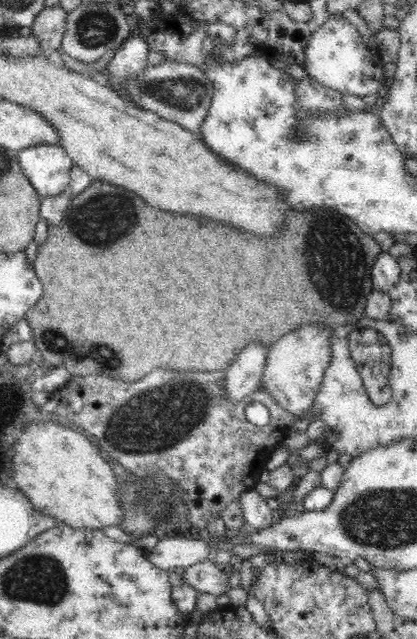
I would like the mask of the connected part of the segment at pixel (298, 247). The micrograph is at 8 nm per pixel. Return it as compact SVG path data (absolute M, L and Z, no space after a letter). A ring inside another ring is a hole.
M101 180L91 181L89 187L73 197L61 223L48 226L48 236L36 251L33 266L42 282L43 293L35 307L27 311L24 319L31 326L32 339L36 343L38 352L47 363L52 365L51 367L65 367L73 376L105 374L115 379L135 383L155 369L223 371L233 363L233 360L247 345L251 345L255 341L259 341L263 345L271 345L283 335L287 335L307 323L318 323L318 325L334 328L349 323L353 324L361 317L365 317L367 297L373 291L371 267L373 267L377 255L382 252L379 243L373 241L369 235L365 235L363 229L359 229L359 227L363 227L362 225L350 217L331 211L331 208L319 209L315 213L307 213L307 210L301 212L291 210L285 216L283 225L285 225L283 227L285 231L281 231L277 237L259 239L251 233L241 233L233 227L219 225L209 219L175 215L175 213L155 209L155 207L147 205L139 195L123 189L123 186L115 187L115 185ZM157 235L159 235L159 251L153 251L153 237L157 237Z

